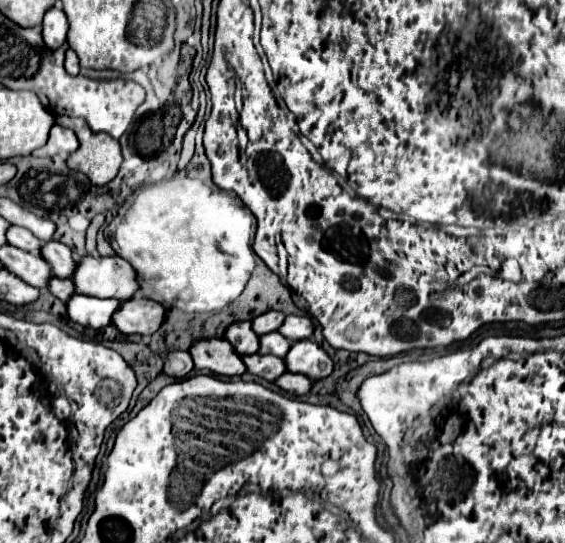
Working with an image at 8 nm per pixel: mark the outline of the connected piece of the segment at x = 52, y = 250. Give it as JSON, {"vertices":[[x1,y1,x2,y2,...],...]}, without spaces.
{"vertices":[[49,241,43,245,41,255,49,261,51,271,55,277,71,277,75,271,75,261,71,249,67,249,59,241]]}

